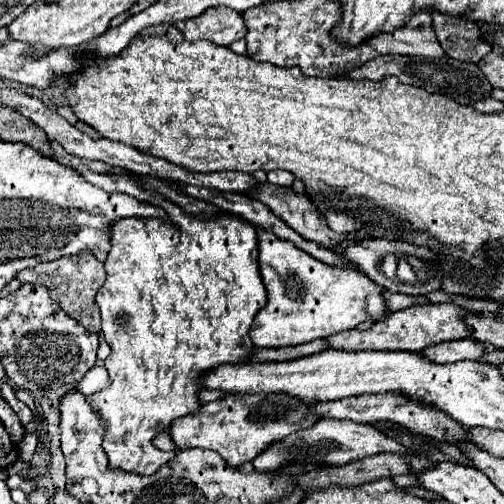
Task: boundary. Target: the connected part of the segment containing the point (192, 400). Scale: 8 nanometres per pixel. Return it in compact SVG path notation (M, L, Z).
M171 204L167 208L165 218L119 218L115 222L111 222L109 240L111 240L111 250L109 250L107 260L105 260L107 278L105 278L105 284L99 288L99 292L95 296L95 302L101 310L101 318L103 318L103 336L105 336L109 348L111 348L111 354L105 360L105 368L109 370L109 376L111 376L111 386L93 394L93 396L87 396L87 400L91 400L91 406L95 406L95 410L107 422L105 438L103 438L103 450L109 456L111 468L121 468L125 472L151 476L176 456L176 451L165 452L151 444L155 434L163 432L159 428L169 428L175 418L191 414L199 408L199 402L197 402L199 386L195 384L197 376L201 376L209 368L215 368L215 366L221 366L221 364L227 364L227 362L245 362L249 358L251 350L253 350L253 342L249 340L249 328L251 328L251 322L253 322L255 314L267 302L267 292L265 292L265 286L261 282L259 260L257 260L259 258L259 238L257 238L257 228L237 214L217 212L209 218L195 218L193 214L189 214L189 212L181 210L179 206Z

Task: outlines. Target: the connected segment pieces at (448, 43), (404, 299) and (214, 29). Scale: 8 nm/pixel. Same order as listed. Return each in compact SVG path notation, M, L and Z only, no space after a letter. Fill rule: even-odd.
M431 10L431 14L435 34L447 56L477 64L491 52L491 44L481 40L477 22L469 22L465 16L445 16L439 10Z
M383 290L383 298L387 302L387 308L389 312L391 310L399 310L399 308L405 308L405 306L411 306L411 304L419 304L419 296L407 296L407 294L393 294L389 290Z
M211 8L203 12L203 16L181 20L175 26L189 42L211 40L219 46L229 46L231 42L237 42L247 36L243 16L229 8Z

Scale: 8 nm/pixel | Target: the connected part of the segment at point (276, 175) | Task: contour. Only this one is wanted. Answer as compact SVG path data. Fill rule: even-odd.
M271 170L267 174L267 180L271 184L277 184L277 186L291 186L293 180L295 180L295 174L289 172L289 170Z

